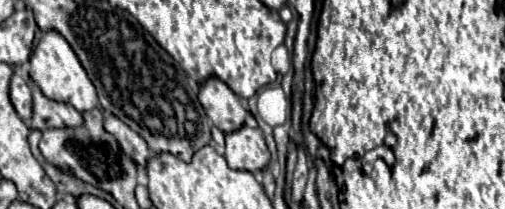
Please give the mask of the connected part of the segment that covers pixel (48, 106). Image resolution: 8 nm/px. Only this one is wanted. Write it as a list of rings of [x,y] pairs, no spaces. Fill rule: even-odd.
[[[28,79],[32,95],[34,95],[34,115],[32,115],[32,129],[54,129],[54,127],[74,127],[82,123],[82,115],[68,103],[54,101],[42,95],[42,91]]]

